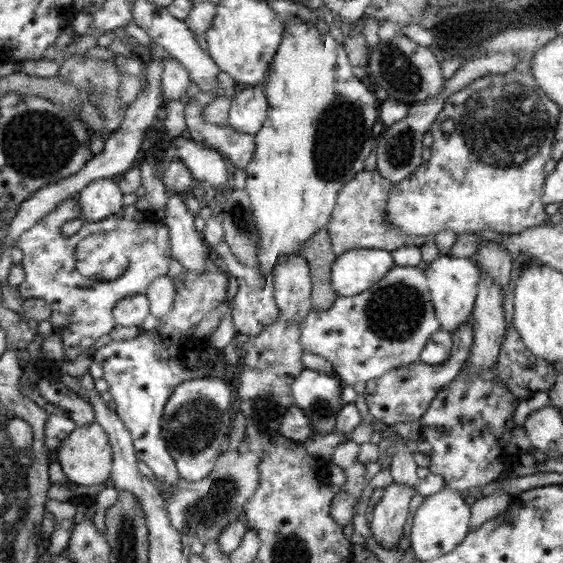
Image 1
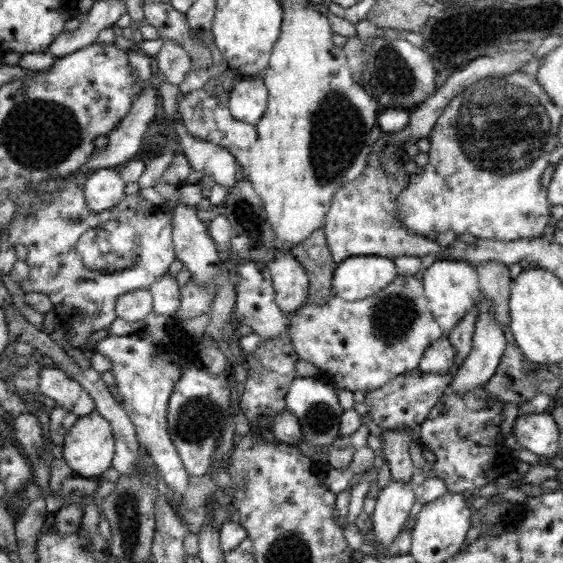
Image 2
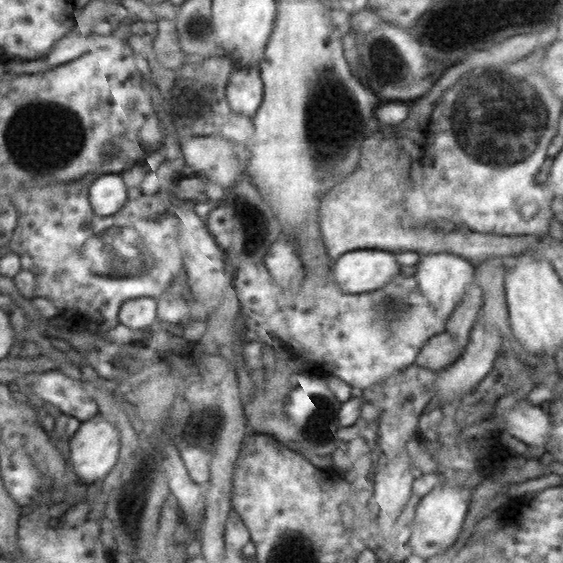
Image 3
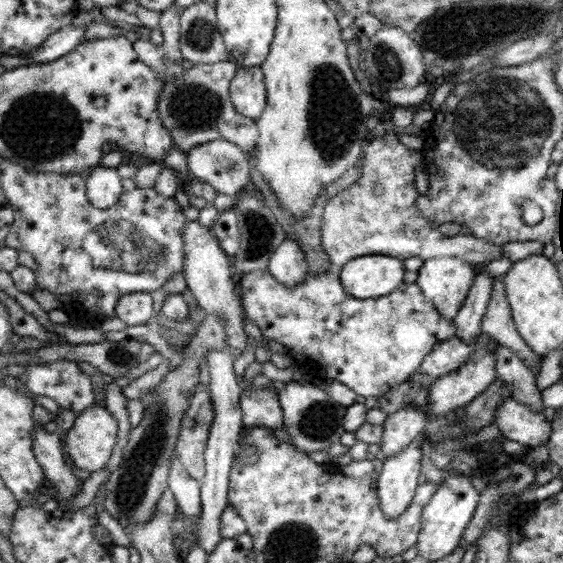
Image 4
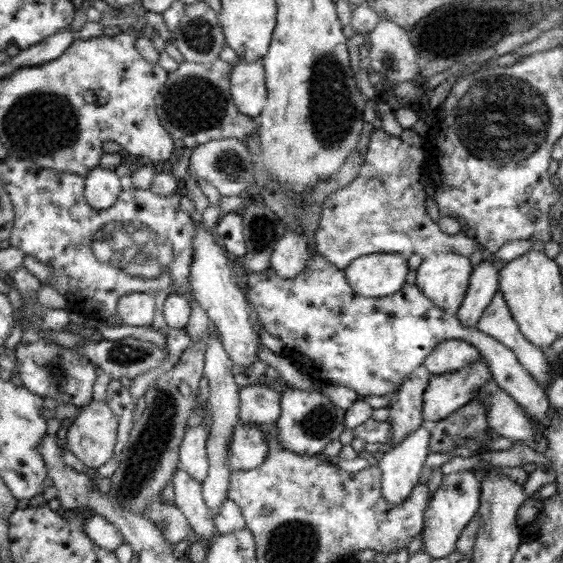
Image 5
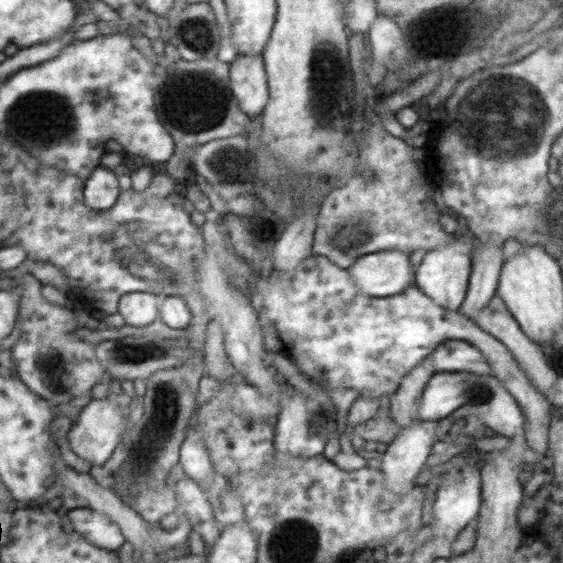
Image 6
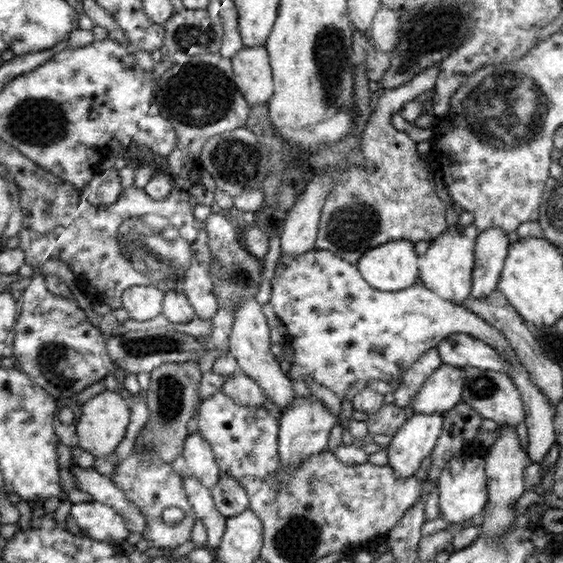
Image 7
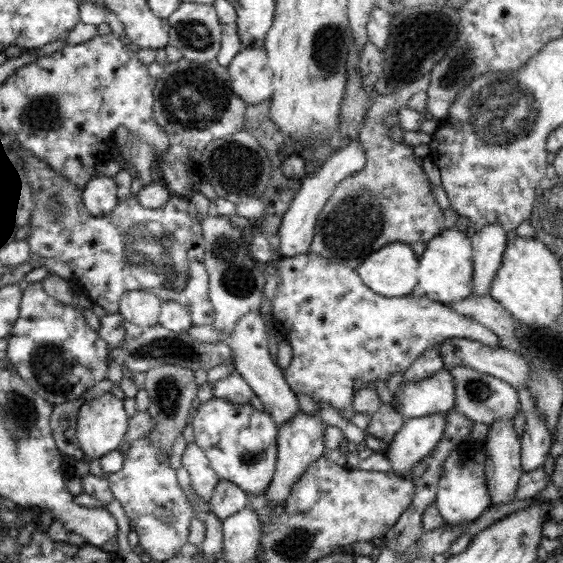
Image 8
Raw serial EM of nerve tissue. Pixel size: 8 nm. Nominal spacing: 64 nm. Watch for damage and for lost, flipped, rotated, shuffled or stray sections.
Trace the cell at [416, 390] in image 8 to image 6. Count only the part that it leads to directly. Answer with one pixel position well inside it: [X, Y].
[445, 394]

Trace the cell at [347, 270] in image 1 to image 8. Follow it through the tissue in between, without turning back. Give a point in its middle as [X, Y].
[393, 272]

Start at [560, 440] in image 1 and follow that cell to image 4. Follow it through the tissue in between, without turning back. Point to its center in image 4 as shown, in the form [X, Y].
[519, 423]

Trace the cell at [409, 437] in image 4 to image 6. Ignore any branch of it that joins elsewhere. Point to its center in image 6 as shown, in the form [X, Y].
[405, 406]

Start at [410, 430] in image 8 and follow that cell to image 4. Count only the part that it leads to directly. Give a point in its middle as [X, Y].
[398, 476]

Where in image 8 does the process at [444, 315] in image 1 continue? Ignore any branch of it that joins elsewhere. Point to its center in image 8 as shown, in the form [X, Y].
[446, 270]

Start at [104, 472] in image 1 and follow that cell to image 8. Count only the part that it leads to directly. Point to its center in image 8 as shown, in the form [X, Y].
[102, 422]

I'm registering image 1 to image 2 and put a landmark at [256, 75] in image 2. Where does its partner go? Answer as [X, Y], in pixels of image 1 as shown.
[254, 82]

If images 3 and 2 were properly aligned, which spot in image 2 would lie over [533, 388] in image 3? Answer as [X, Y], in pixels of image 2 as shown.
[536, 394]

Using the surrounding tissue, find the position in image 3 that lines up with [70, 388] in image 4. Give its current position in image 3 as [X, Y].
[73, 394]

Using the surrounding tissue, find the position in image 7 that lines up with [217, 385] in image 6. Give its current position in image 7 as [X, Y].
[220, 379]

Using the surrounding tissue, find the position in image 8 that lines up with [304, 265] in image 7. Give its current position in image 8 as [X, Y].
[301, 271]

